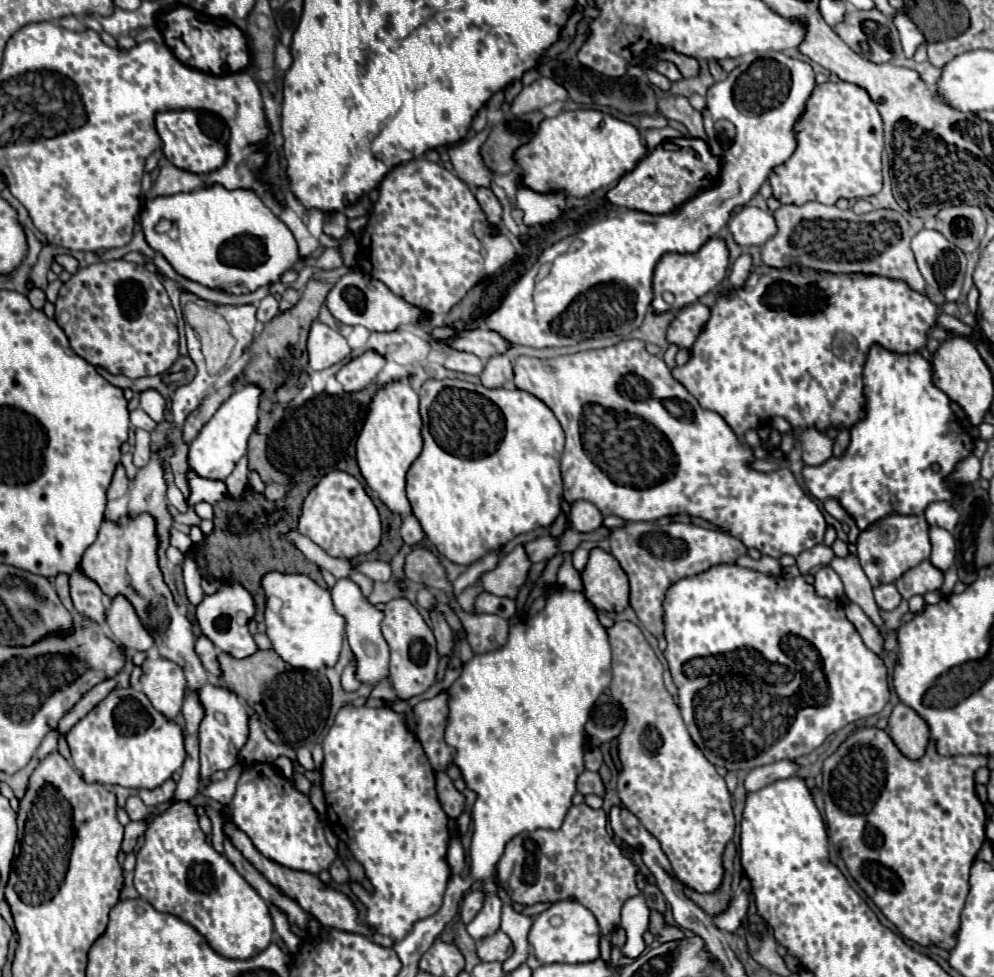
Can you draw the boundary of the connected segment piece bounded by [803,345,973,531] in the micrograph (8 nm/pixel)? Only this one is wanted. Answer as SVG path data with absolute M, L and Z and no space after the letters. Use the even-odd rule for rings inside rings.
M873 345L863 369L863 397L865 417L851 427L851 443L845 453L841 457L831 457L823 465L804 466L803 479L808 493L819 501L837 499L855 519L859 531L869 529L873 523L891 513L923 515L927 505L953 499L955 485L951 485L949 477L953 475L957 463L973 453L973 439L963 431L951 411L949 397L933 385L931 363L919 353L901 355ZM933 463L941 467L939 473L931 469Z

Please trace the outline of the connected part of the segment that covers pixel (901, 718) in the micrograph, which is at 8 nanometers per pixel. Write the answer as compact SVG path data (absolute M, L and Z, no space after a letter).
M903 703L895 705L889 717L887 733L907 759L917 761L925 755L929 743L929 729L925 727L925 721Z

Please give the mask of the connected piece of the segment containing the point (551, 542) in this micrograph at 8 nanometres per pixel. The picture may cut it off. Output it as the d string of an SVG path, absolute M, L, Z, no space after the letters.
M553 535L537 537L537 539L533 539L531 543L525 545L525 551L529 553L529 559L533 563L547 561L547 559L551 559L559 553L559 537L553 537Z

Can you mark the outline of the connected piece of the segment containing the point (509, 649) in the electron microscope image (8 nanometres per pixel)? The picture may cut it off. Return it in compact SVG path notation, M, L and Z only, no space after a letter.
M555 589L553 593L547 595L547 605L543 611L539 611L537 615L533 615L527 621L521 621L517 625L513 625L509 629L509 639L503 647L483 653L483 655L473 655L473 659L463 667L459 679L447 689L449 695L449 715L447 715L447 727L445 727L445 743L449 747L455 749L455 757L453 757L453 765L459 767L461 777L465 781L465 785L477 793L475 805L473 805L473 839L471 839L471 849L469 849L469 857L471 857L471 867L469 867L469 875L465 879L467 887L473 887L477 881L481 883L479 889L485 893L485 903L481 907L481 911L477 913L477 917L467 925L467 933L479 941L487 935L493 935L499 929L499 917L501 917L501 899L497 895L497 863L503 857L505 845L519 835L521 831L537 831L537 829L559 829L563 825L563 819L569 811L569 807L573 805L573 795L577 793L577 777L585 771L585 743L587 743L587 735L585 735L585 723L589 719L589 711L593 707L593 703L597 701L597 697L609 687L611 683L611 647L609 647L609 637L607 637L607 629L599 623L597 611L587 603L585 595L579 591L569 591L569 589Z

